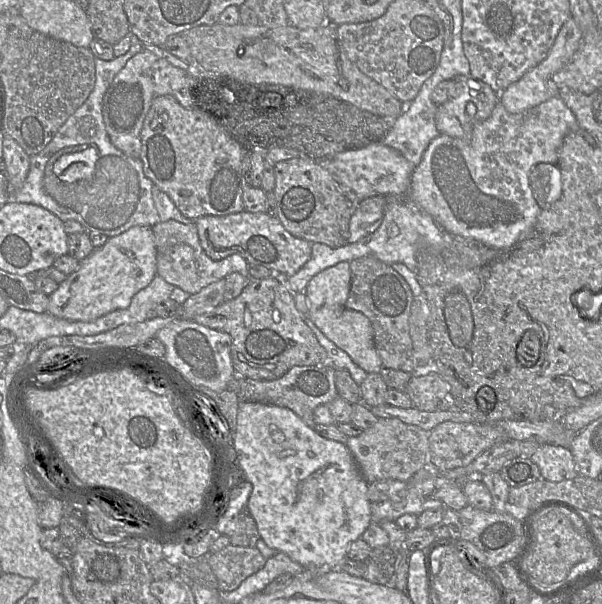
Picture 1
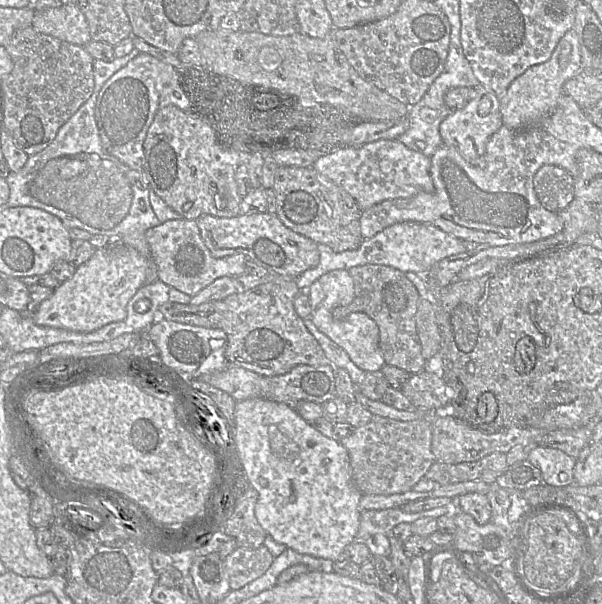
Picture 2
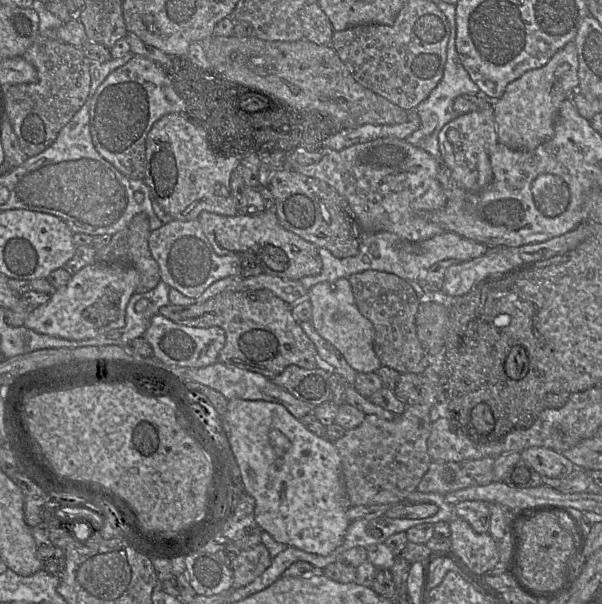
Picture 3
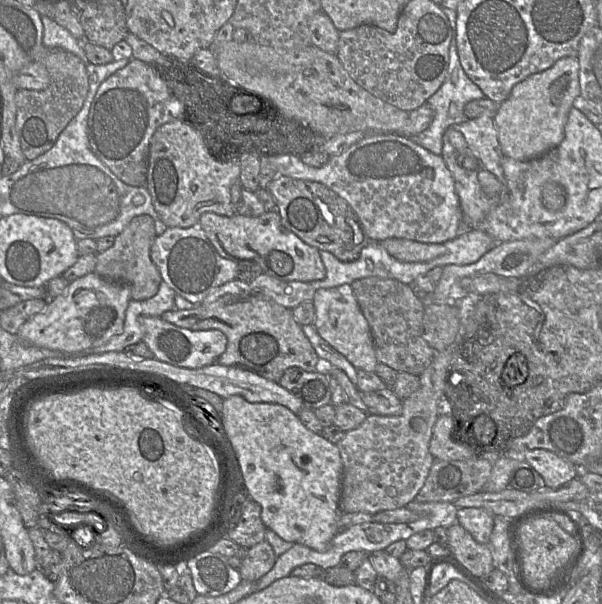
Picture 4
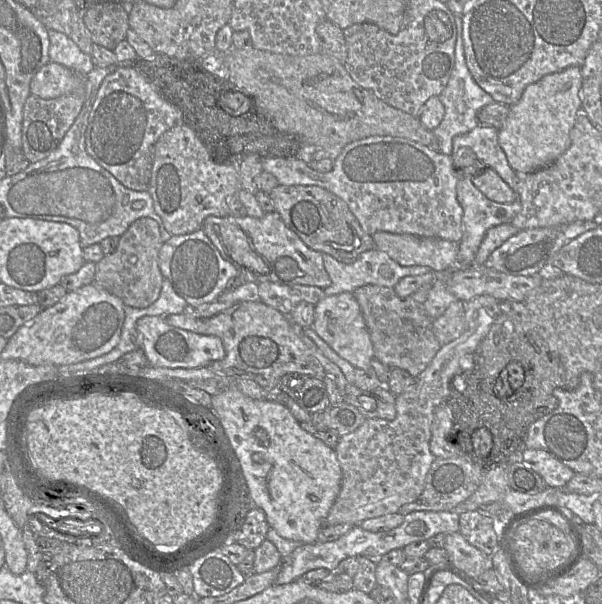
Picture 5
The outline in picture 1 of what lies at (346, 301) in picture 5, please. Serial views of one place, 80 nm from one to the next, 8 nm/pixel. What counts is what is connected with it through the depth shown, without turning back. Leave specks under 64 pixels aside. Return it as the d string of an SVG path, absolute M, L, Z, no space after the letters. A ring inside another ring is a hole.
M343 261L316 274L308 283L305 294L307 317L337 347L346 352L353 362L367 373L379 373L382 361L374 345L370 320L361 312L346 308L351 285L350 262Z

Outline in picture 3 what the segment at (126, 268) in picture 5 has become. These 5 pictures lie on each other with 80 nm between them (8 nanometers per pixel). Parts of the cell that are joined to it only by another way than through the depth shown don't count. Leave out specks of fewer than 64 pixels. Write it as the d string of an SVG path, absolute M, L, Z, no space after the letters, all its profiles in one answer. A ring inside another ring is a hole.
M147 214L136 215L121 231L112 235L110 243L96 250L96 262L125 264L139 274L139 284L135 293L145 293L154 289L161 281L157 262L149 249L151 230Z

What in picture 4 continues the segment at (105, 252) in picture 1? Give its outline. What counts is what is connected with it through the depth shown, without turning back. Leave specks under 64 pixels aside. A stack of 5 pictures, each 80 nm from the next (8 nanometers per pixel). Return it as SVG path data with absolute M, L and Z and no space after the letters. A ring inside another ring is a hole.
M92 272L69 283L65 292L27 320L17 335L33 346L66 353L101 346L123 332L130 300L131 290L127 284L107 281Z

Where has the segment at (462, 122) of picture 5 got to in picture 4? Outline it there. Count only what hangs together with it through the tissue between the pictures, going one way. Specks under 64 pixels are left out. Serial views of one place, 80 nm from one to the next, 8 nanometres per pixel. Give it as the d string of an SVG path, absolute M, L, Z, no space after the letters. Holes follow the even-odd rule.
M442 7L442 9L447 15L452 29L452 38L449 47L448 71L443 84L426 102L426 104L433 110L434 113L431 124L427 129L413 138L417 144L435 155L442 154L443 134L448 129L448 127L453 124L465 122L468 119L464 112L465 105L472 100L486 97L483 91L470 80L461 66L457 51L457 11L446 7Z

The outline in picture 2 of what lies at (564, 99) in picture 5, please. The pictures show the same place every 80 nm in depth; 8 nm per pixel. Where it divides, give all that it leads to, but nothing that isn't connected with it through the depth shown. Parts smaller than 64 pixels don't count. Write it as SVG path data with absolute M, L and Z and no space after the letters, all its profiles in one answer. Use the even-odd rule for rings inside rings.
M572 28L562 36L547 61L528 68L511 82L503 95L499 95L503 125L511 130L522 130L546 119L554 112L563 95L564 84L580 71L580 43L575 28Z

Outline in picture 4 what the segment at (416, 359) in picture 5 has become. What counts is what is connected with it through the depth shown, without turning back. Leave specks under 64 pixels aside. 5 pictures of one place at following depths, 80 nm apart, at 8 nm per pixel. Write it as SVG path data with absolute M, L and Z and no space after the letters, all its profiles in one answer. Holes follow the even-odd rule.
M379 277L355 280L351 287L369 324L377 361L396 372L422 374L433 361L436 351L423 338L425 303L416 290L398 280Z

